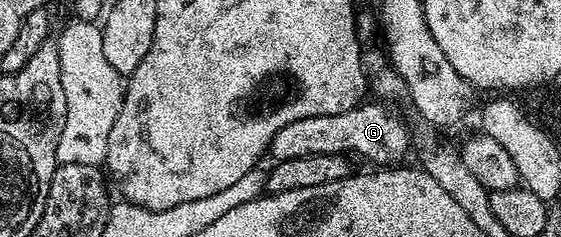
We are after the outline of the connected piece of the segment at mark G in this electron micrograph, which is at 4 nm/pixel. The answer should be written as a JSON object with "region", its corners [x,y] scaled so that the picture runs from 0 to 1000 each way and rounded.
{"region":[[[643,435],[635,447],[633,460],[619,460],[617,468],[610,468],[602,485],[560,485],[553,502],[531,502],[524,519],[510,519],[510,536],[503,536],[503,553],[496,553],[496,570],[488,570],[488,586],[485,591],[485,624],[481,633],[481,662],[487,684],[497,684],[506,675],[517,675],[526,667],[537,667],[538,658],[549,654],[602,654],[615,650],[626,654],[629,667],[635,662],[651,662],[656,679],[665,679],[665,700],[670,705],[699,705],[708,688],[718,684],[713,679],[720,658],[727,646],[727,544],[718,527],[717,515],[711,511],[709,498],[704,494],[702,481],[697,477],[693,447],[684,435],[670,435],[677,443],[656,443],[658,435]]]}

